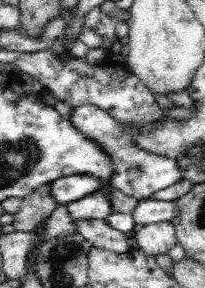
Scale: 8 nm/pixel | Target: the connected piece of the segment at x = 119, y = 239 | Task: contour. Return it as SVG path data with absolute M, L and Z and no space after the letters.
M80 218L73 220L73 222L77 232L88 239L94 247L110 250L118 254L126 253L130 249L128 236L112 228L112 226L106 222L106 218Z

